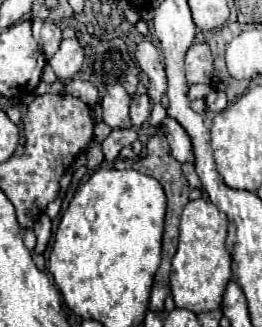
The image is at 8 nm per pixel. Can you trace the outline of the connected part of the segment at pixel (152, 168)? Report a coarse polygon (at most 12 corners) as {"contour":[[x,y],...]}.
{"contour":[[165,135],[149,137],[147,155],[129,167],[155,177],[167,195],[163,261],[167,279],[177,251],[179,217],[189,201],[181,163]]}

